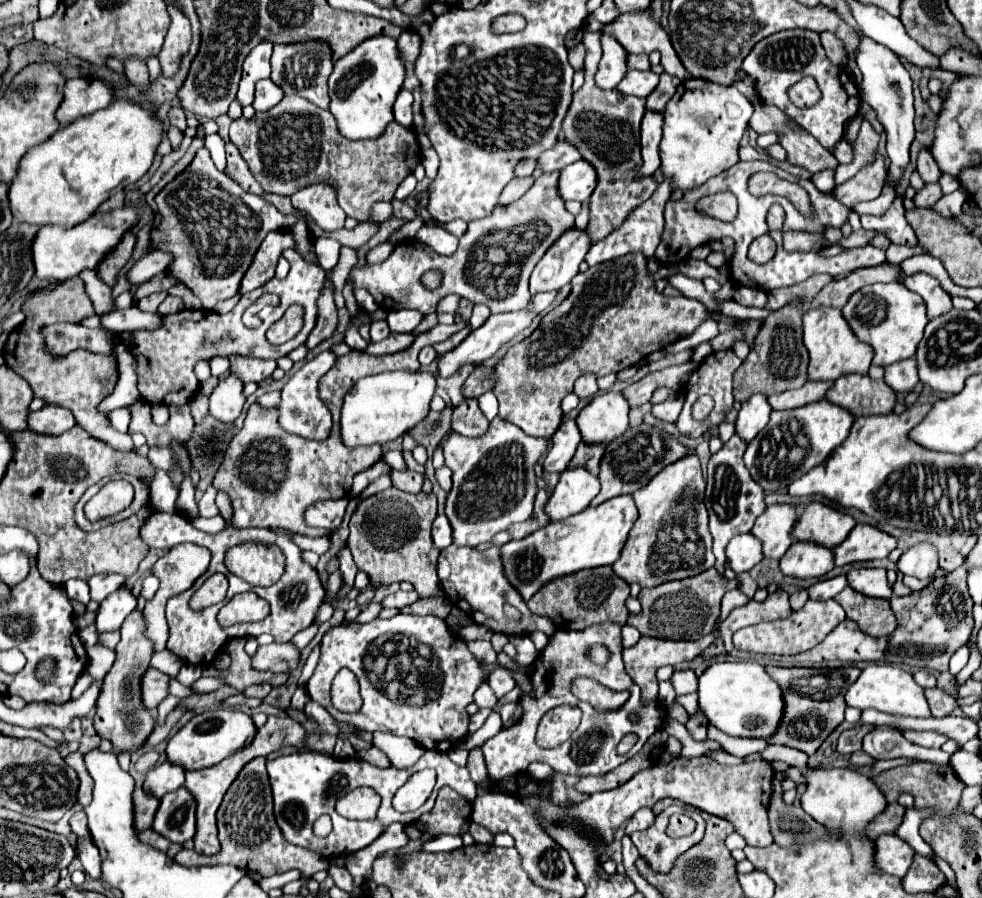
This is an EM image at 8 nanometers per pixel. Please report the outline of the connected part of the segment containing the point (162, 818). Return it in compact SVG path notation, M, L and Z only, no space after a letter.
M180 787L172 793L166 793L160 799L152 829L172 843L184 843L196 833L196 801L188 789Z

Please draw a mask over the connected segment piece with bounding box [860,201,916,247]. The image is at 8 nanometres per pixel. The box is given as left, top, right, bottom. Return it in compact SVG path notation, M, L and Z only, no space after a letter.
M894 201L894 205L880 217L860 217L864 229L874 229L874 231L888 231L892 239L900 241L900 245L916 245L916 235L912 233L912 227L908 225L904 217L904 206L902 201Z

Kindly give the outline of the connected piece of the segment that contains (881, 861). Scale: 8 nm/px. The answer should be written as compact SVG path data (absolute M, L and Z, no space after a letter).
M880 835L874 841L874 865L882 873L890 873L896 877L904 877L908 865L912 863L914 849L898 839L896 835Z

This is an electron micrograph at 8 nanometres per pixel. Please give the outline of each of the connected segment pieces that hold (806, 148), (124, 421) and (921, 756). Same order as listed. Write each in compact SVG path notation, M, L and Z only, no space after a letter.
M756 103L756 111L750 119L750 127L756 133L776 133L780 137L780 145L788 153L788 163L804 167L810 173L818 173L822 169L836 169L836 157L826 151L808 131L804 131L790 115L784 111Z
M122 407L122 409L114 409L108 417L110 417L110 425L112 425L116 431L126 433L128 423L130 423L130 415L128 415L128 411L126 411L124 407Z
M888 725L874 727L864 737L862 747L870 757L874 759L895 759L900 757L916 758L922 761L930 761L936 765L948 765L950 755L942 749L928 749L908 743L898 729L892 729Z

